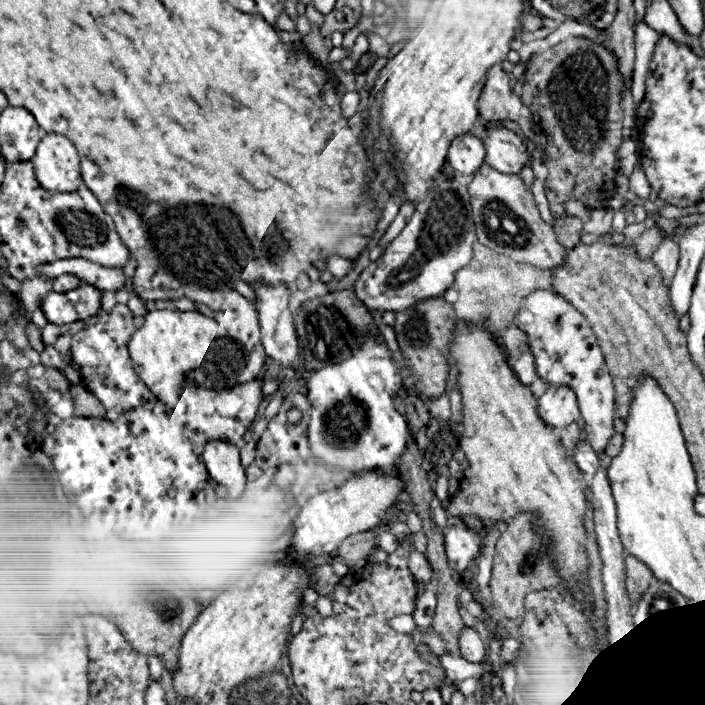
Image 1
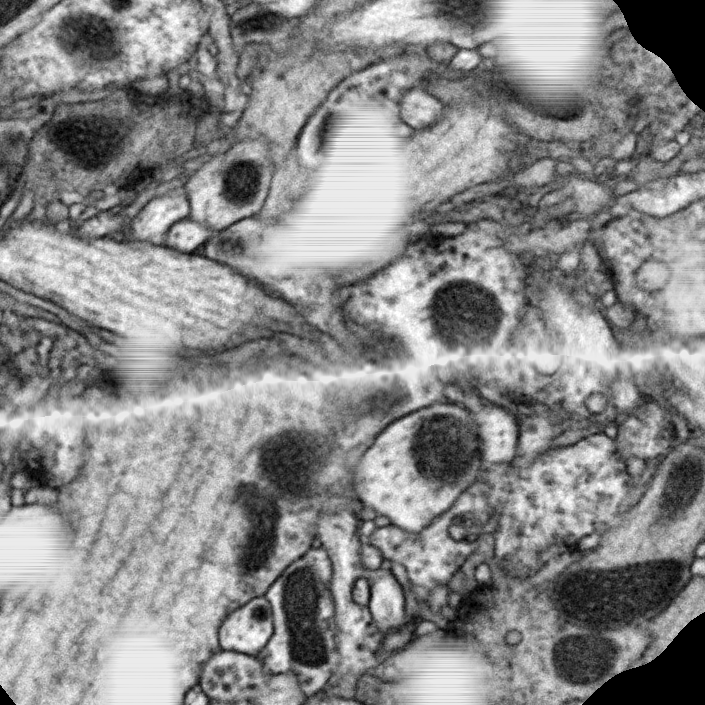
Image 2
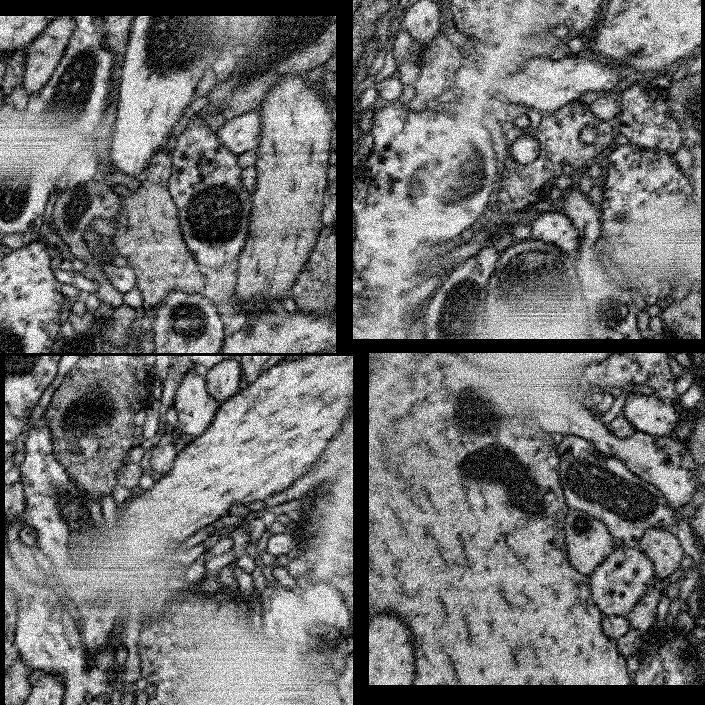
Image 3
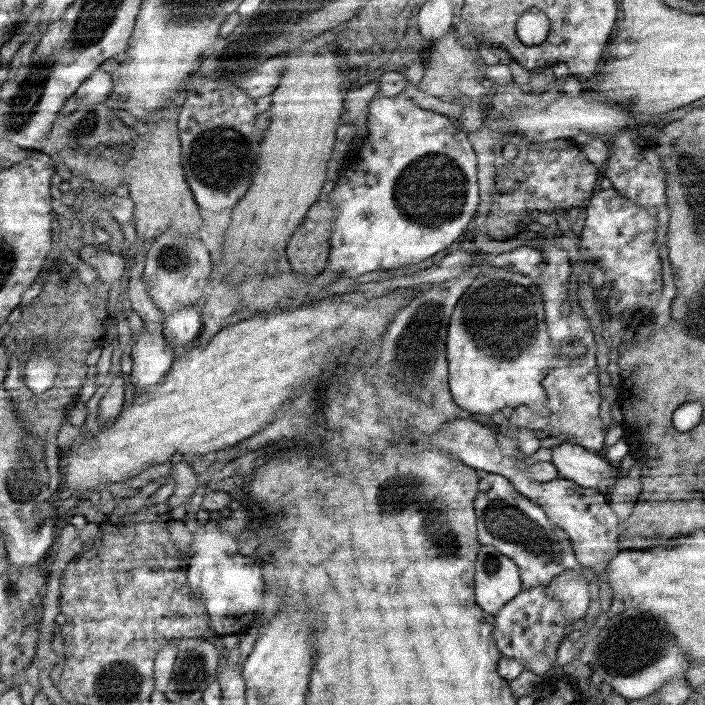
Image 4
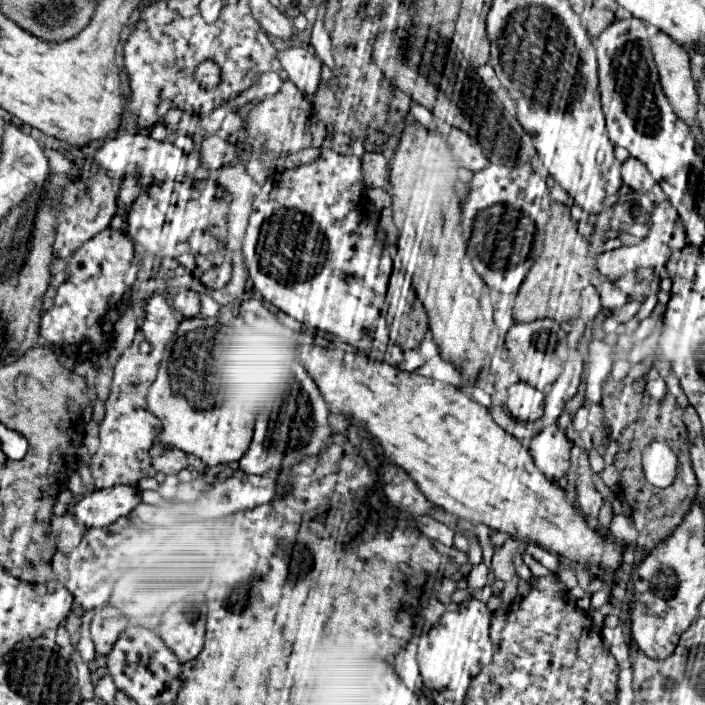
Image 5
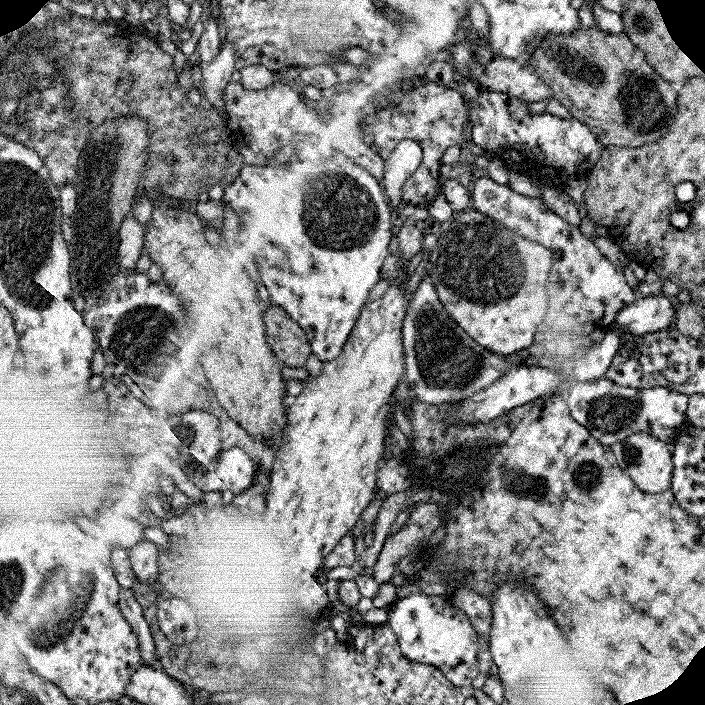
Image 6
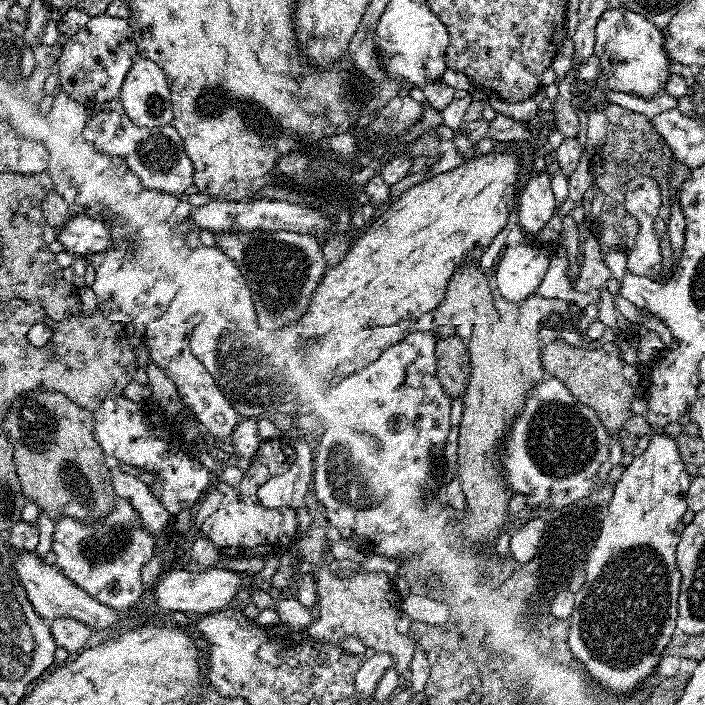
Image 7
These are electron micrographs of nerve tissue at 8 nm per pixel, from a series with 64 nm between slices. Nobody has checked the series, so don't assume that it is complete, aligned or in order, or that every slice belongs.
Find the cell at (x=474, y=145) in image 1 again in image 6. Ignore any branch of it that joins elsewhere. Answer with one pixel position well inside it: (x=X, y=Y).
(x=236, y=473)

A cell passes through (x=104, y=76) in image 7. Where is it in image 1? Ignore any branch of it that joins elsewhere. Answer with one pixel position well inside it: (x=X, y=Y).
(x=18, y=134)

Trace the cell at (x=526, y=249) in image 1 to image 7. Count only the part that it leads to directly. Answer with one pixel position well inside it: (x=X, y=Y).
(x=548, y=321)

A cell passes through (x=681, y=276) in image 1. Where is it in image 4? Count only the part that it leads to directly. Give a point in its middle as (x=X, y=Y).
(x=96, y=90)

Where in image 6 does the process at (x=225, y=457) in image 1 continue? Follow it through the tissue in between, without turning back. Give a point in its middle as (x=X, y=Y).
(x=584, y=285)

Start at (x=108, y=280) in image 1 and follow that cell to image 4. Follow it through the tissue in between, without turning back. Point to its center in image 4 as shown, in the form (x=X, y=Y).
(x=586, y=517)

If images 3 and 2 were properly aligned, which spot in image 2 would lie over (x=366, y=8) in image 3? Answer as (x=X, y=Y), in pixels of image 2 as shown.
(x=566, y=147)

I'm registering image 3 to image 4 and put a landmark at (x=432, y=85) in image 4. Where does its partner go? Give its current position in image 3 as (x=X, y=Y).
(x=429, y=85)

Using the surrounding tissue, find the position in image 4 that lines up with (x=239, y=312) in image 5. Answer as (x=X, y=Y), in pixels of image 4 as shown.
(x=475, y=262)

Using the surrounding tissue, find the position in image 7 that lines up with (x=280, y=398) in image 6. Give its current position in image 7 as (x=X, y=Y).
(x=444, y=317)

